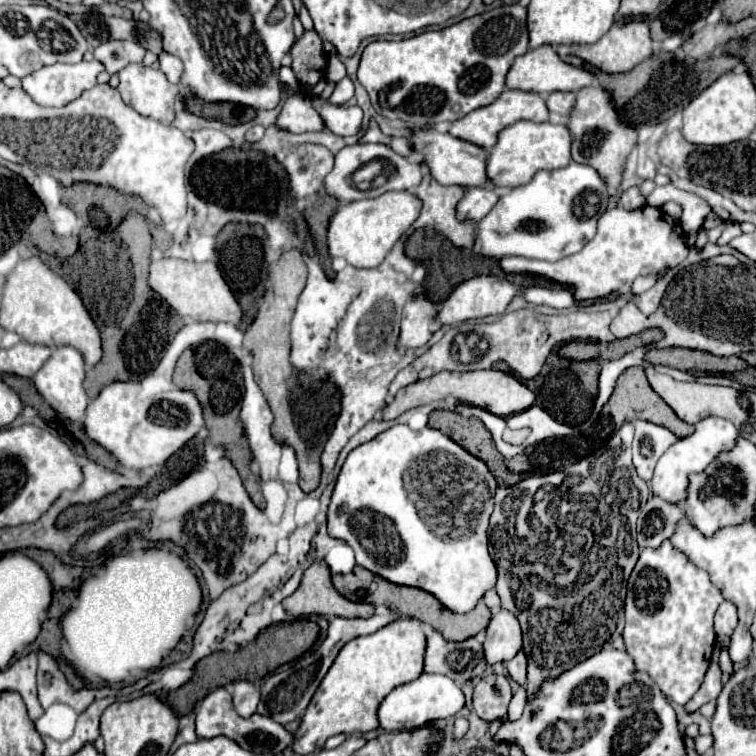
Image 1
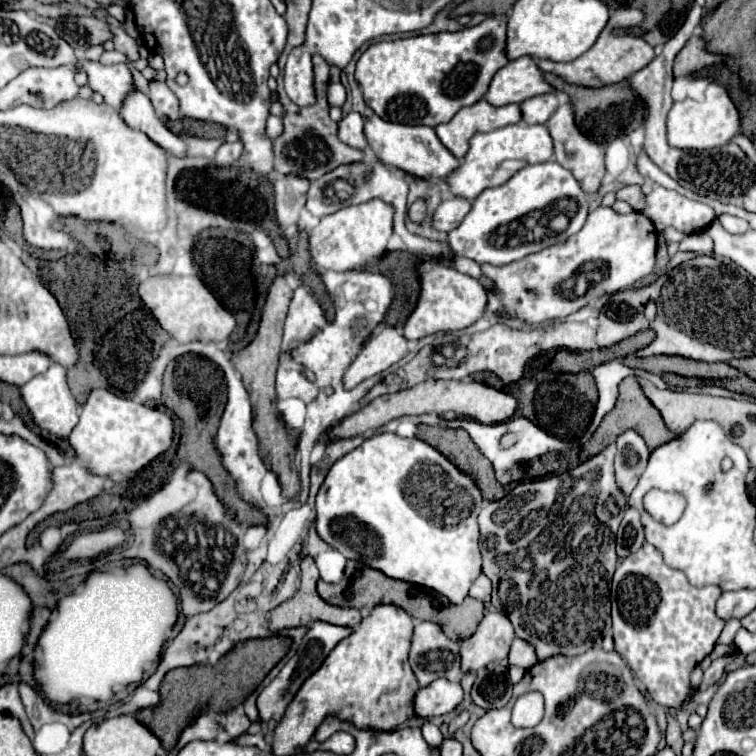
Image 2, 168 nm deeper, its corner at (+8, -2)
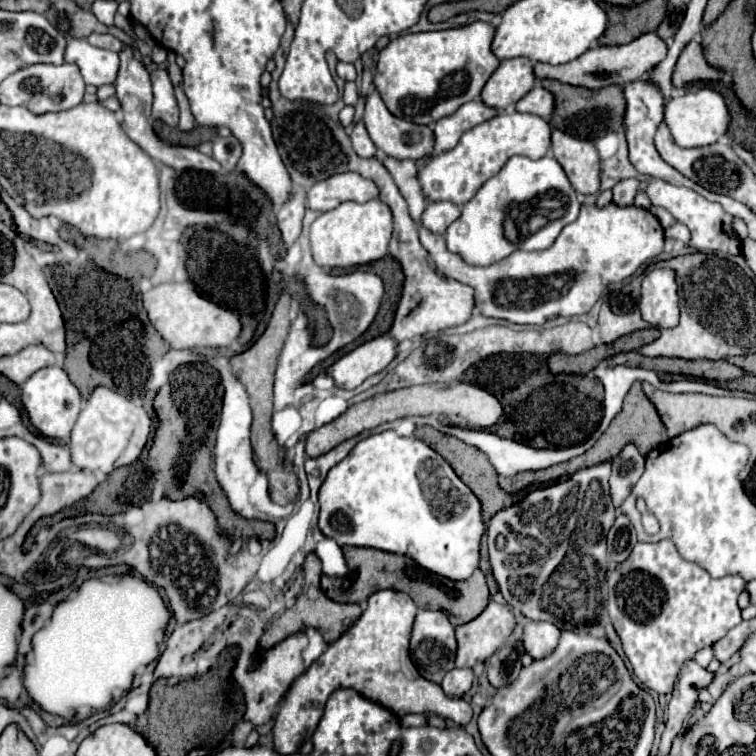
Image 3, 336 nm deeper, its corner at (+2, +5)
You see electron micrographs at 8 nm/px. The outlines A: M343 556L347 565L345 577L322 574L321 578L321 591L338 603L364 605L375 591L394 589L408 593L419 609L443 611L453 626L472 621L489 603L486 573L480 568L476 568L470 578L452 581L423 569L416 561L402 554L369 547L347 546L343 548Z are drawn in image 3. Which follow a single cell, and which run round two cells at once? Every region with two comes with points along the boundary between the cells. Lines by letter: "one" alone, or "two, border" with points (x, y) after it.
A: one

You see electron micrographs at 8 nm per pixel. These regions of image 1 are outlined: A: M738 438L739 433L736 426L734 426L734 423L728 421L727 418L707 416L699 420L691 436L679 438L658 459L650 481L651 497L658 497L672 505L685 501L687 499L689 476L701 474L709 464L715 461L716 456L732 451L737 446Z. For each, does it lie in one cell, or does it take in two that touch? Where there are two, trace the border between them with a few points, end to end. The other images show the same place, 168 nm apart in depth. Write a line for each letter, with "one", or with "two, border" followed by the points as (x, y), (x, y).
A: one

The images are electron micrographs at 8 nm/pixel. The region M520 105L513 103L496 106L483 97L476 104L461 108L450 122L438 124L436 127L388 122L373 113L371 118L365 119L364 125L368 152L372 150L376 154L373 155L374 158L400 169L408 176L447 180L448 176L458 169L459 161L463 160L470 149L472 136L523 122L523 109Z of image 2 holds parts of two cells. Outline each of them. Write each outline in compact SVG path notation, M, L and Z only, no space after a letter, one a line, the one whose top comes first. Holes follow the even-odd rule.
M483 97L476 104L461 108L450 122L438 124L435 127L436 135L448 151L462 161L470 149L470 139L475 134L523 122L520 105L496 106Z
M375 113L365 119L364 135L366 135L368 152L374 152L374 158L388 166L396 167L408 176L418 178L440 178L447 180L459 166L459 160L442 144L435 127L425 125L399 124L382 120Z

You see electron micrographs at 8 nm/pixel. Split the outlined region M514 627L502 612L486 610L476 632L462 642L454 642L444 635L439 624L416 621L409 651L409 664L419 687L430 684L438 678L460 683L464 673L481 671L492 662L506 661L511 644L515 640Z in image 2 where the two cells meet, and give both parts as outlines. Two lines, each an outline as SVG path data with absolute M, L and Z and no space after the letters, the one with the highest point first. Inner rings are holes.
M486 610L476 632L459 642L462 673L481 671L492 662L506 661L515 638L514 627L504 613Z
M416 621L409 664L419 687L441 677L454 683L462 680L460 643L445 636L434 622Z

